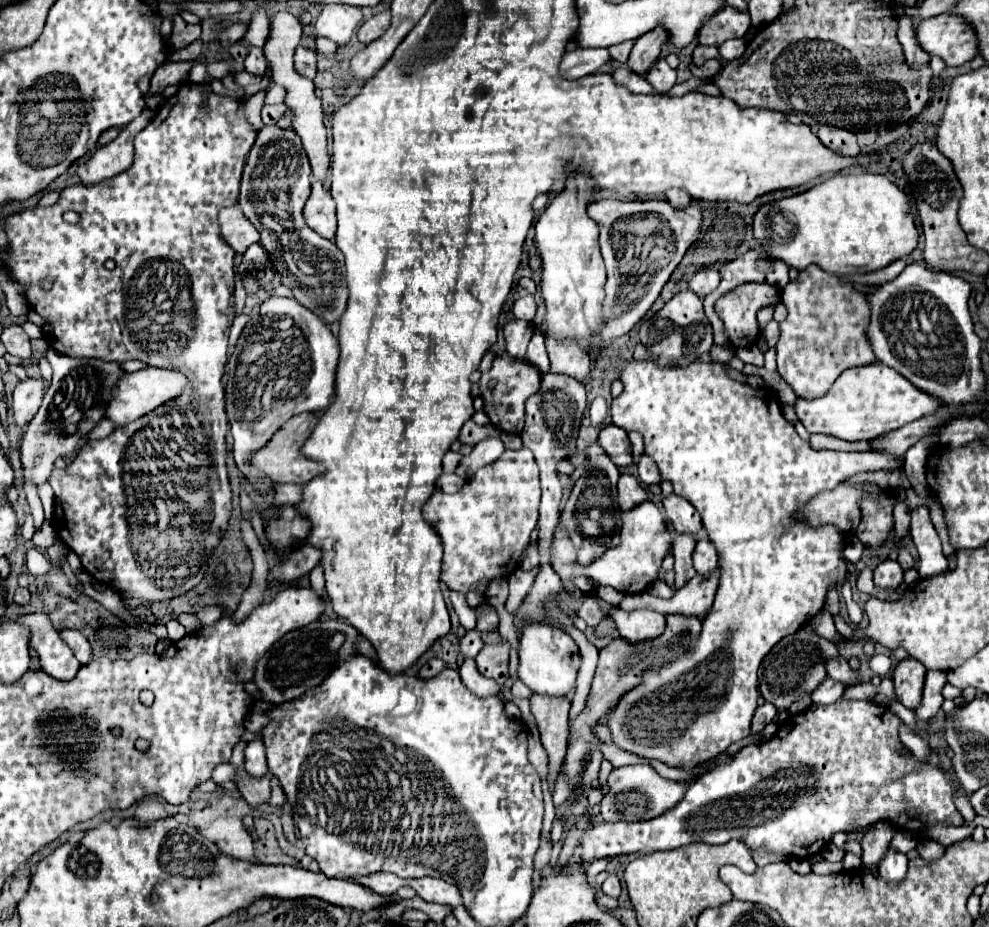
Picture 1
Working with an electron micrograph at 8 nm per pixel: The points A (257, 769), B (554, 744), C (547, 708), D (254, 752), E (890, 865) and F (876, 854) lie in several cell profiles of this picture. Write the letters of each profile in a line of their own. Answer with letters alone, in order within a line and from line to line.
A D
B C
E
F

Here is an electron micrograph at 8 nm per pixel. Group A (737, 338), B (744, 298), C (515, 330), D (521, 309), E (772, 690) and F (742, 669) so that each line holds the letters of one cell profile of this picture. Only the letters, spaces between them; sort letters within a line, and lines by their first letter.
A B
C
D
E
F

